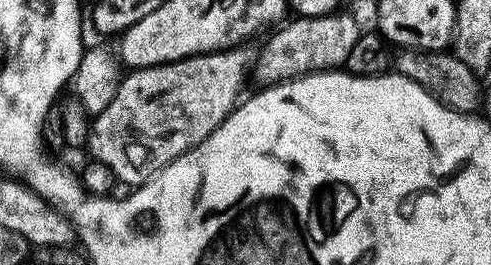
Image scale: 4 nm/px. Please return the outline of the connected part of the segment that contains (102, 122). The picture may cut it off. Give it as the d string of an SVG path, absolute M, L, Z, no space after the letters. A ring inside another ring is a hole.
M218 51L201 53L198 57L185 57L182 61L172 61L166 65L152 65L149 69L132 70L120 82L117 93L106 105L106 109L96 114L91 125L87 142L96 160L106 165L118 182L126 181L129 187L145 184L150 177L166 169L177 157L193 149L203 139L207 139L238 104L237 91L241 87L241 75L246 74L247 61L241 51Z

